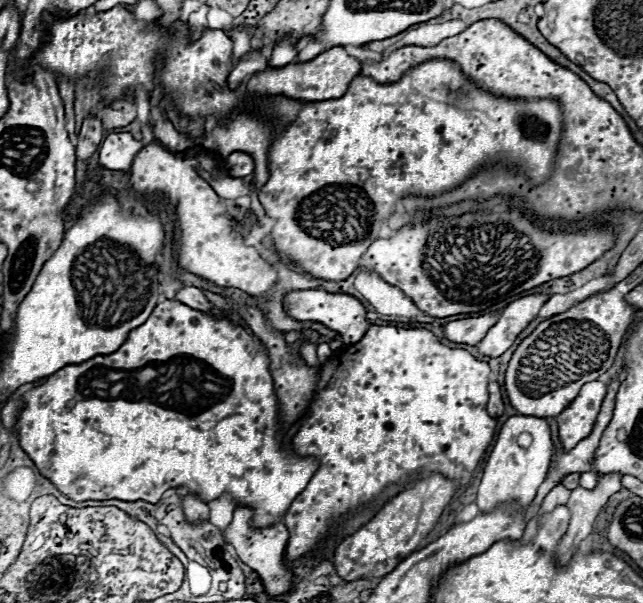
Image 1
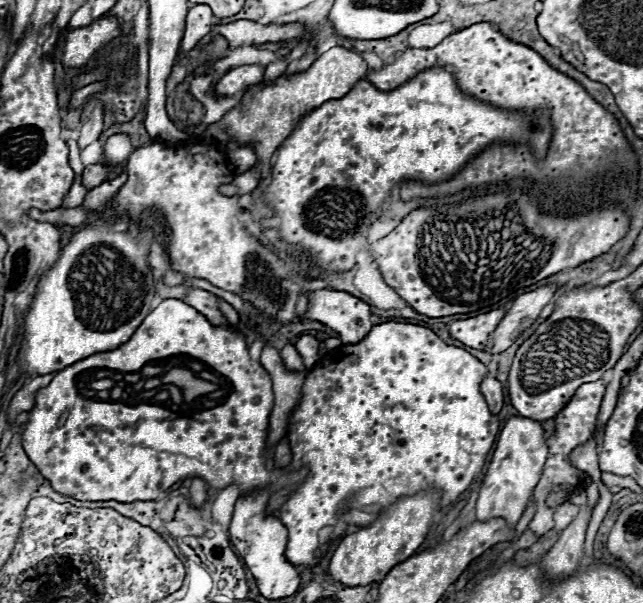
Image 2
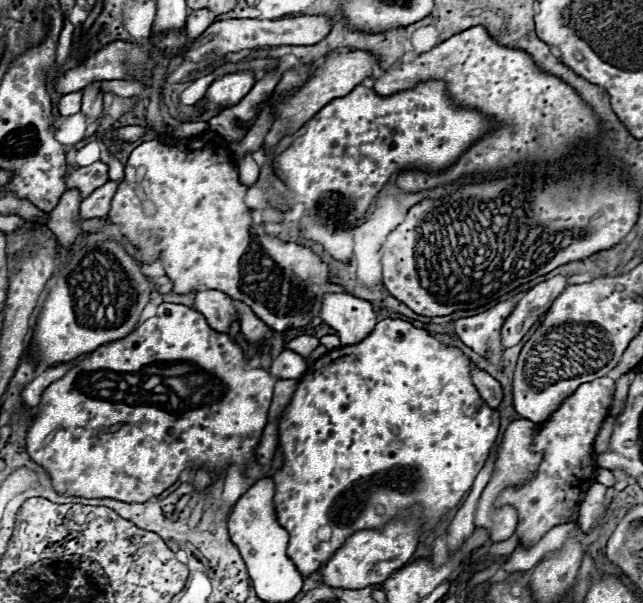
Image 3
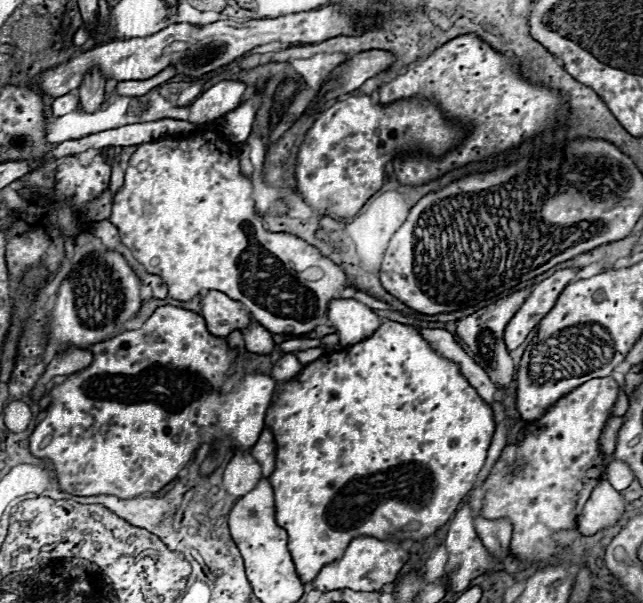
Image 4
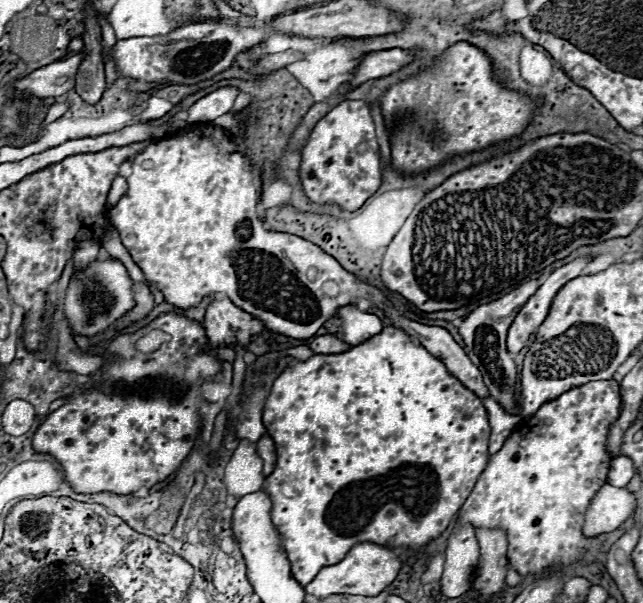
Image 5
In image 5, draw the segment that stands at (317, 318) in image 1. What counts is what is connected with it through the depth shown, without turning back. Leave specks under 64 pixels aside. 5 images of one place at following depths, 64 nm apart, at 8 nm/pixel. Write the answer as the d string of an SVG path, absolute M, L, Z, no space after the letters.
M354 304L340 306L334 314L334 318L340 320L340 330L342 330L342 342L346 344L360 344L368 338L372 338L376 332L384 328L384 322L370 312L364 312L356 308Z

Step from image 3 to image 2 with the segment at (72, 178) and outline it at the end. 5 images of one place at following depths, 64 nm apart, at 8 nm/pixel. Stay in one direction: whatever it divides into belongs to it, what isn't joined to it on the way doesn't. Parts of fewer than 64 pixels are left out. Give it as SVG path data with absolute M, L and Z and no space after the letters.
M92 164L92 166L86 166L84 170L84 176L82 176L82 184L92 190L96 186L100 186L104 182L104 176L106 176L108 168L104 164Z

